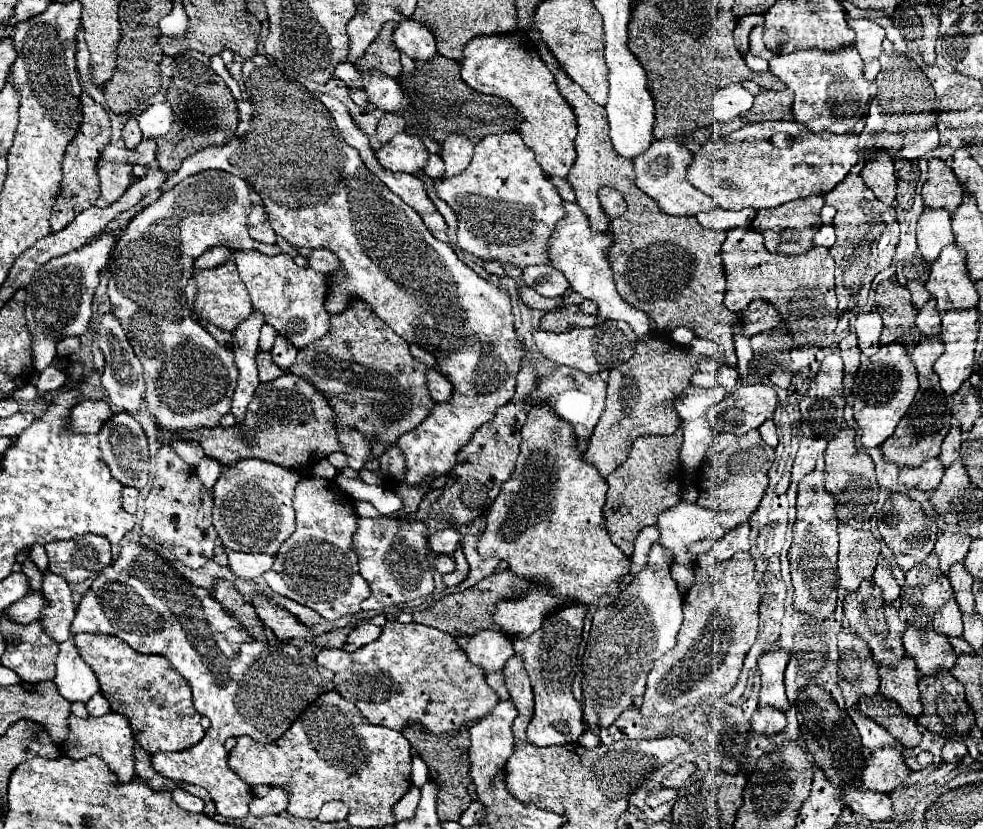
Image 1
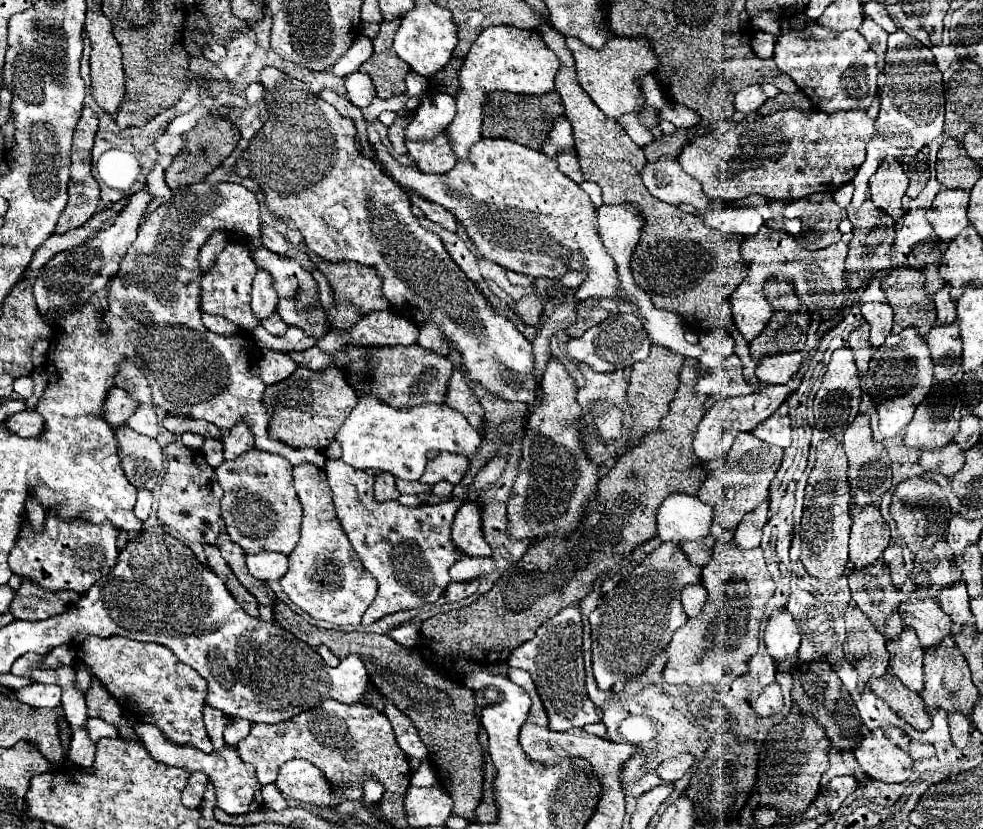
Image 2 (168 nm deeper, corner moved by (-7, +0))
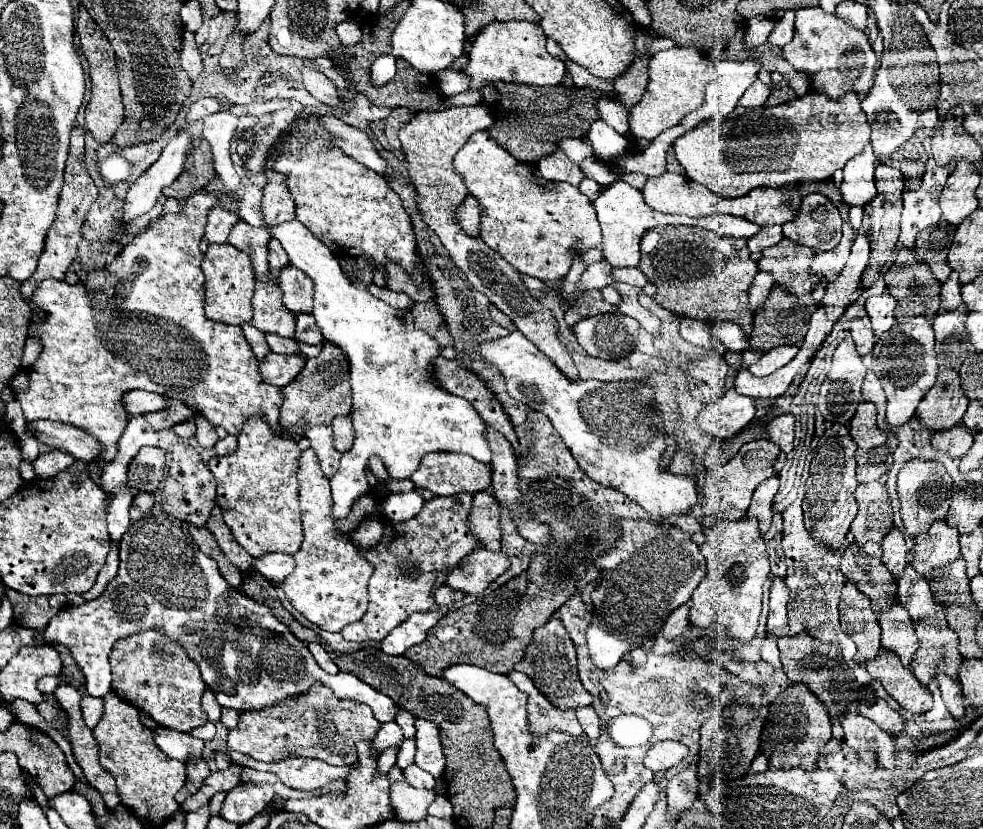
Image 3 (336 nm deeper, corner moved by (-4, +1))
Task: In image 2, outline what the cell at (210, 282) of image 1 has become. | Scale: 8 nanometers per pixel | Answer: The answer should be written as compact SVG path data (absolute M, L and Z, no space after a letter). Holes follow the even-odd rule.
M230 243L224 247L222 253L218 253L214 265L204 273L202 277L202 311L208 315L220 315L234 325L238 325L242 331L252 331L260 325L258 317L252 313L250 307L250 289L252 279L256 275L256 263L250 257L250 251L240 243Z

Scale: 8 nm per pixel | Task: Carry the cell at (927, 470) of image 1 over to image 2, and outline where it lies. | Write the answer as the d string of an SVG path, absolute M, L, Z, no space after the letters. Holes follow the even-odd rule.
M950 441L940 449L924 451L920 457L920 465L924 471L940 471L946 477L952 477L964 465L964 451L956 441Z

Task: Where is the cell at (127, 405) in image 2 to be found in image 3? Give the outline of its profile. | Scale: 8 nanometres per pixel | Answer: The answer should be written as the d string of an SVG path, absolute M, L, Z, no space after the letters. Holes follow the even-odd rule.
M129 390L123 396L123 408L127 414L147 414L157 412L167 406L167 400L161 394L153 394L147 390Z

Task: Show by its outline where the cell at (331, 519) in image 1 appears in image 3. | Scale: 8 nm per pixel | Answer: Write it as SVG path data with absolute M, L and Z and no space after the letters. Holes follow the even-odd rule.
M311 448L303 450L299 458L297 480L305 540L295 554L297 566L285 578L283 590L293 608L299 610L311 624L329 632L341 632L347 624L361 620L367 610L367 582L373 574L373 566L359 556L357 548L345 534L337 532L329 480L325 480Z

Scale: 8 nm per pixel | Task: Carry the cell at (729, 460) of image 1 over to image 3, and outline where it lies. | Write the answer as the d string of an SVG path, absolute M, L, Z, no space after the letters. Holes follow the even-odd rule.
M753 440L739 448L739 452L723 466L715 470L707 470L705 484L701 488L703 494L703 516L717 516L723 520L741 520L747 514L751 504L751 496L755 488L773 476L773 464L779 456L779 448L769 440Z

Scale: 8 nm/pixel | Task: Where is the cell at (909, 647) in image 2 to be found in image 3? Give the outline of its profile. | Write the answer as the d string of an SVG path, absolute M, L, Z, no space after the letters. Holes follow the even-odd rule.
M893 604L893 608L887 614L881 614L879 624L883 630L881 634L883 648L897 654L901 664L911 670L913 656L919 644L917 644L913 620L905 612L905 608L901 608L901 604Z

